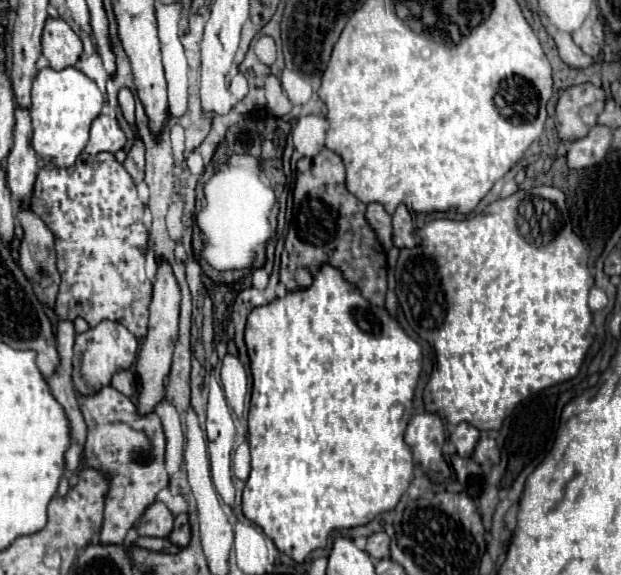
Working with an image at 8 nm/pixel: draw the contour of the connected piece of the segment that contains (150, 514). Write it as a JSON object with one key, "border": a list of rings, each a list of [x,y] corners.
{"border":[[[154,502],[152,506],[148,506],[142,514],[142,518],[136,522],[136,532],[138,536],[156,536],[156,538],[164,538],[170,534],[174,526],[174,516],[172,512],[162,504],[162,502]]]}

